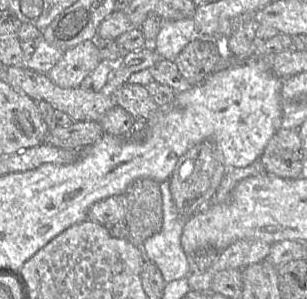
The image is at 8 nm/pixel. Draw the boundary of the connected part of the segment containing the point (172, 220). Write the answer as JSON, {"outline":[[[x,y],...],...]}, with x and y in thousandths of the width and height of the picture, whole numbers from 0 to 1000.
{"outline":[[[554,605],[518,612],[531,666],[531,749],[524,769],[476,799],[459,829],[472,866],[515,890],[547,946],[619,916],[612,849],[603,846],[590,809],[609,732],[583,716],[567,682]]]}

